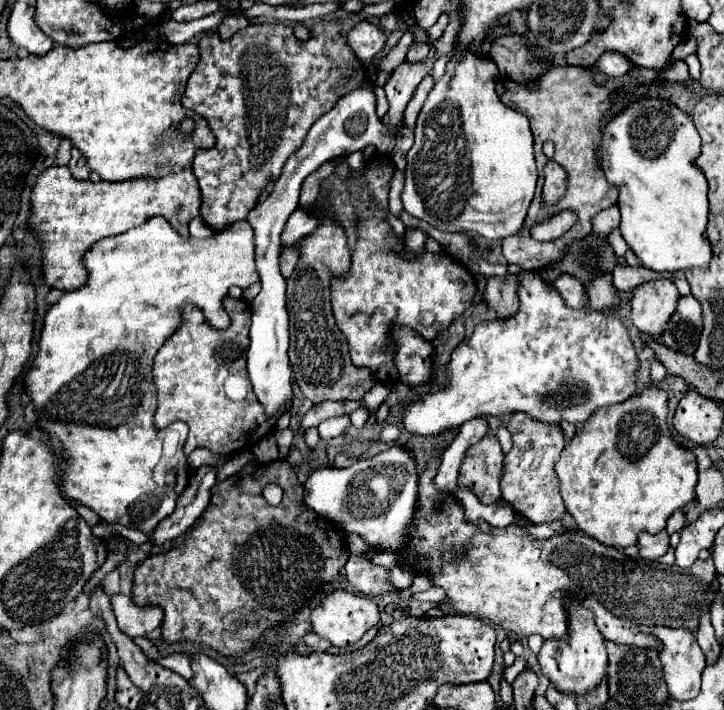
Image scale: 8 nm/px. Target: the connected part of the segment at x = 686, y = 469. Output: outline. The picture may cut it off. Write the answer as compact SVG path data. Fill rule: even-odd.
M644 389L644 391L638 391L636 395L632 395L632 399L626 399L626 403L618 403L616 407L602 407L600 411L596 411L596 415L592 415L592 419L588 419L588 423L584 423L582 429L564 447L564 451L560 455L560 461L556 463L554 471L560 479L560 495L564 499L566 511L574 517L580 531L584 531L586 535L592 535L592 539L596 539L604 545L622 549L622 547L628 547L628 545L636 545L636 539L638 539L640 531L648 531L648 533L662 531L666 527L668 517L694 499L694 487L696 487L696 481L698 481L696 457L690 449L684 449L682 445L678 445L674 441L672 431L668 429L668 423L666 423L666 415L668 415L668 395L664 395L662 389Z

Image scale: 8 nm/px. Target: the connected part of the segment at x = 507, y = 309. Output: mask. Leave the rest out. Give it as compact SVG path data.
M506 275L506 277L490 277L484 293L484 301L496 309L496 315L500 319L506 319L508 315L516 315L516 303L518 303L518 275Z

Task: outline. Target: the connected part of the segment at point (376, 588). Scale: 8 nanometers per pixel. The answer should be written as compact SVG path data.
M350 535L350 559L344 565L346 579L352 587L364 595L378 595L392 589L408 589L414 579L414 571L394 567L386 571L384 567L376 567L364 559L364 553L374 553L368 543L364 543L358 535Z

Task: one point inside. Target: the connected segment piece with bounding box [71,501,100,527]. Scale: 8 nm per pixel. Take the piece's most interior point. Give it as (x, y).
(87, 514)

